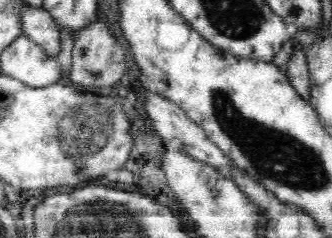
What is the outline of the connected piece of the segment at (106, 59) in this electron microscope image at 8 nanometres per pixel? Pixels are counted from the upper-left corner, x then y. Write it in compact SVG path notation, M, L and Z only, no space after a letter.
M97 20L74 38L72 67L67 72L67 75L76 89L90 89L91 86L96 86L97 88L113 87L127 70L123 47L109 33L106 27L101 20Z

